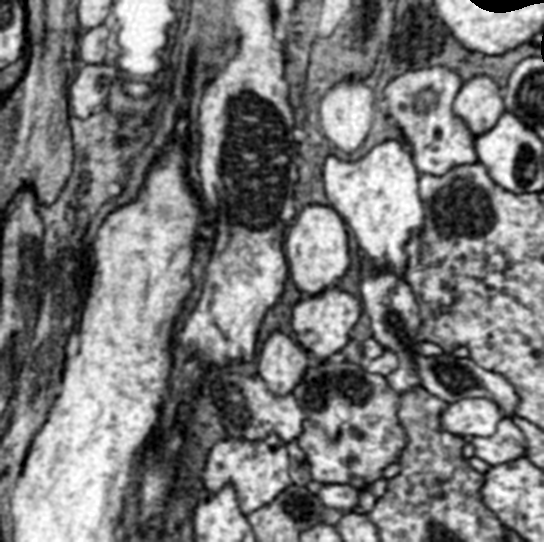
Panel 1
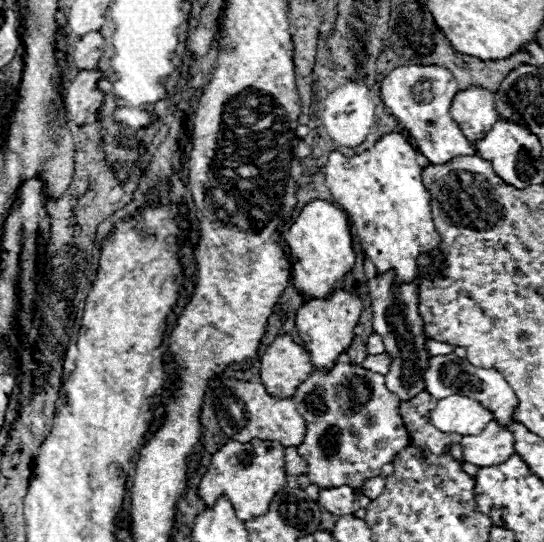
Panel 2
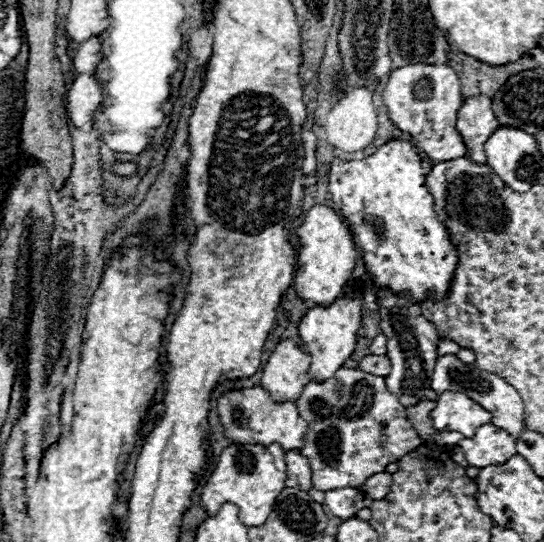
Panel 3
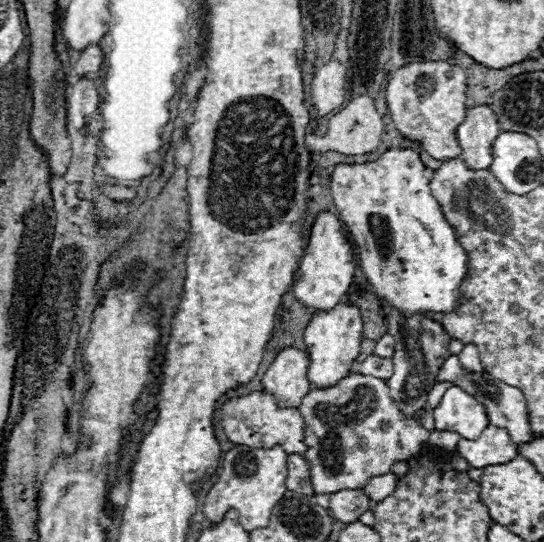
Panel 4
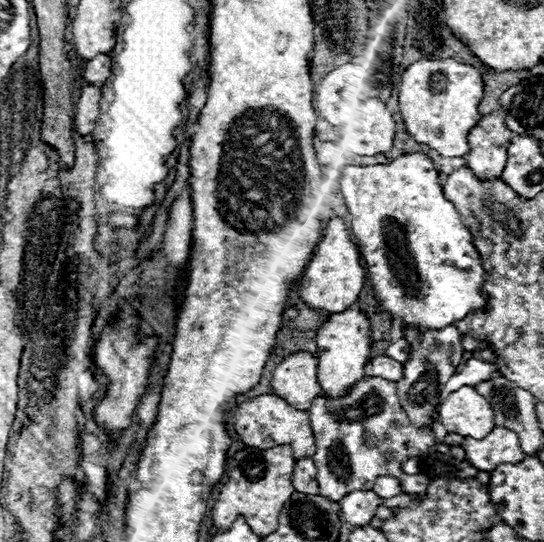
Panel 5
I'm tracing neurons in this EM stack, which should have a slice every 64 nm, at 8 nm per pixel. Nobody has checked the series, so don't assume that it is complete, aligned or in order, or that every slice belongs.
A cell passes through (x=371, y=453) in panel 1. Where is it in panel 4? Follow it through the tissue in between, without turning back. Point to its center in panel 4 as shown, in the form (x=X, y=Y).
(x=355, y=431)

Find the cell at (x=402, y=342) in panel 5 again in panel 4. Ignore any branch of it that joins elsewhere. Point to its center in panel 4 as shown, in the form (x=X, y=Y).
(x=385, y=347)

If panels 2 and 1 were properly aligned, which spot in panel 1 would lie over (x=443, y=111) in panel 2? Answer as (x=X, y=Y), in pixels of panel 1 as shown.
(x=447, y=116)

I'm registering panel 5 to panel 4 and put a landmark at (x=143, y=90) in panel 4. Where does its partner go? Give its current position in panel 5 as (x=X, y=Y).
(x=150, y=94)

